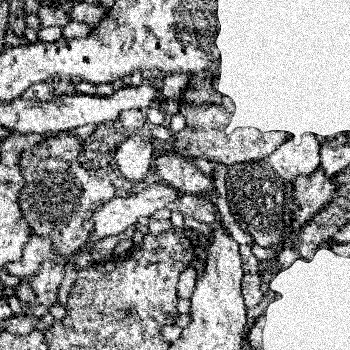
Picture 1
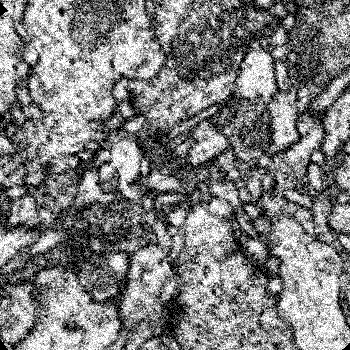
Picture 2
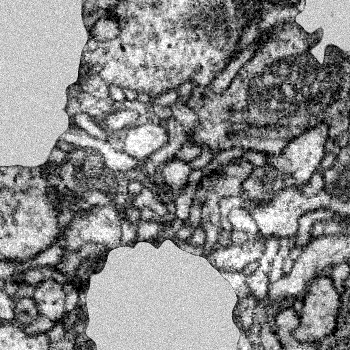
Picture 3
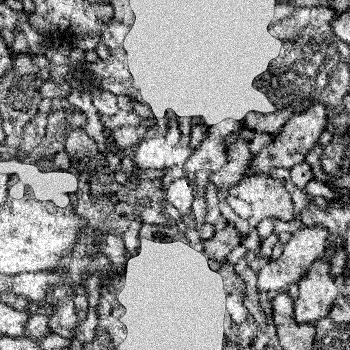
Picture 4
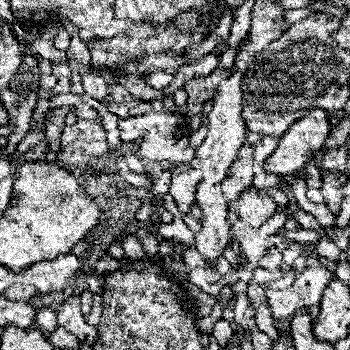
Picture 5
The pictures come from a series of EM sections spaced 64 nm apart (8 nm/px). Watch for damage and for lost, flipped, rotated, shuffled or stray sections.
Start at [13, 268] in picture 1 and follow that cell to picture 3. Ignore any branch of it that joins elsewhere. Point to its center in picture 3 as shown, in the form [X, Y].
[102, 225]

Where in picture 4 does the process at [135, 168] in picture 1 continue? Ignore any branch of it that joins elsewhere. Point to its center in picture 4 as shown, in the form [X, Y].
[156, 152]

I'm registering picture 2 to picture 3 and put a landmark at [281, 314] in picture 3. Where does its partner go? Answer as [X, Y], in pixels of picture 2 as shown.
[338, 211]

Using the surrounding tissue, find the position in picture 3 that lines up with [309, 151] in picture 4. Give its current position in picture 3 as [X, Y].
[316, 166]

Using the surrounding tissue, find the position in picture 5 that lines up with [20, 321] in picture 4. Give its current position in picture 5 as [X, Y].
[22, 312]

